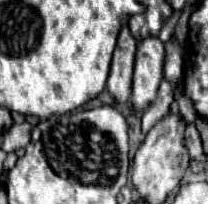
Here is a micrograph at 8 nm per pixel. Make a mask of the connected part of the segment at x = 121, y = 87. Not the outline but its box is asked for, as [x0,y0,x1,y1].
[106,24,136,102]

